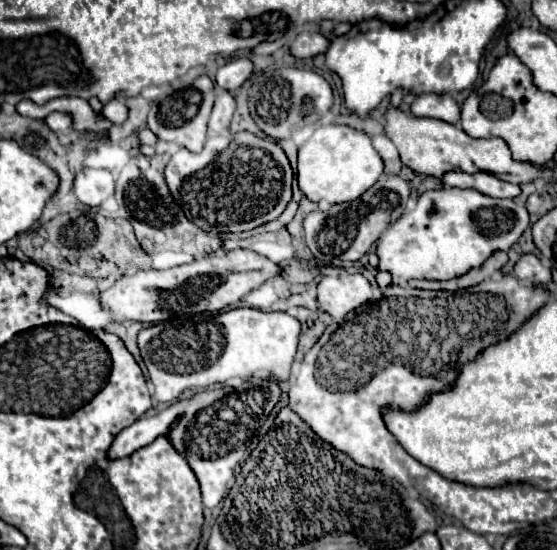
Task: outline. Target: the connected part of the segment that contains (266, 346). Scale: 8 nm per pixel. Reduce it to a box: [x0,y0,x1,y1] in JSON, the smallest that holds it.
[138,308,300,402]

